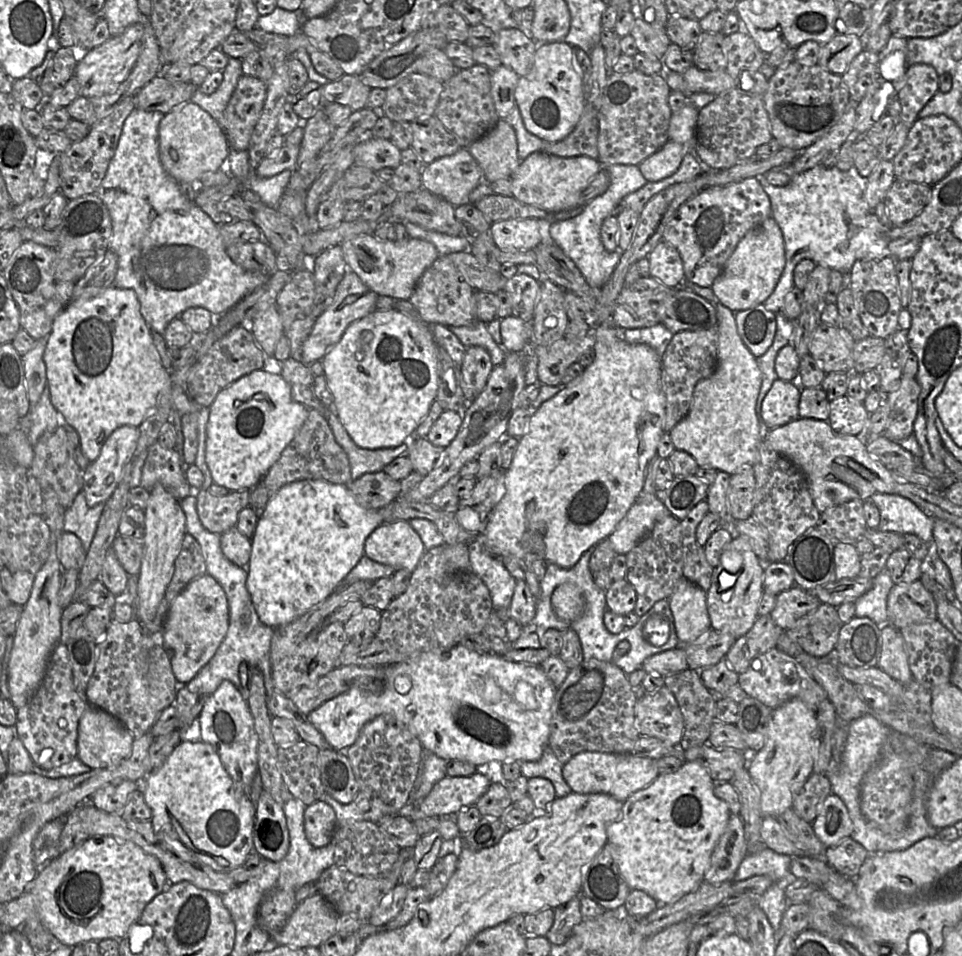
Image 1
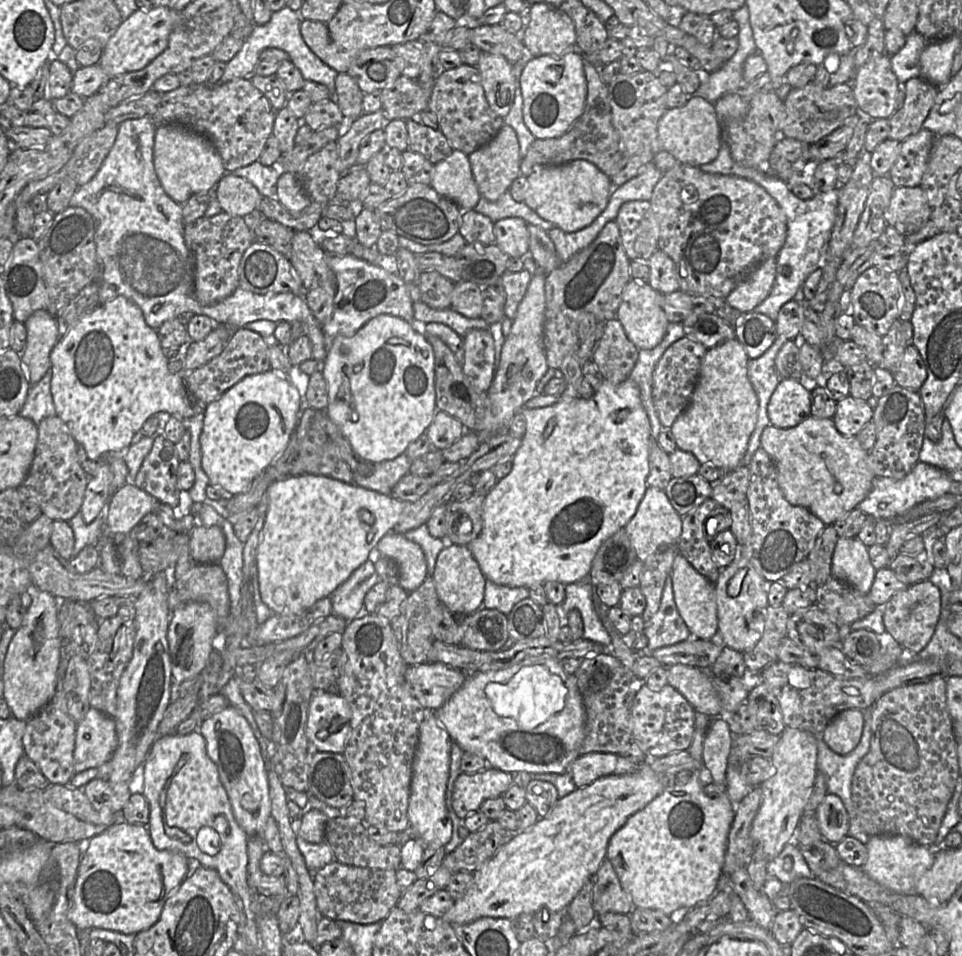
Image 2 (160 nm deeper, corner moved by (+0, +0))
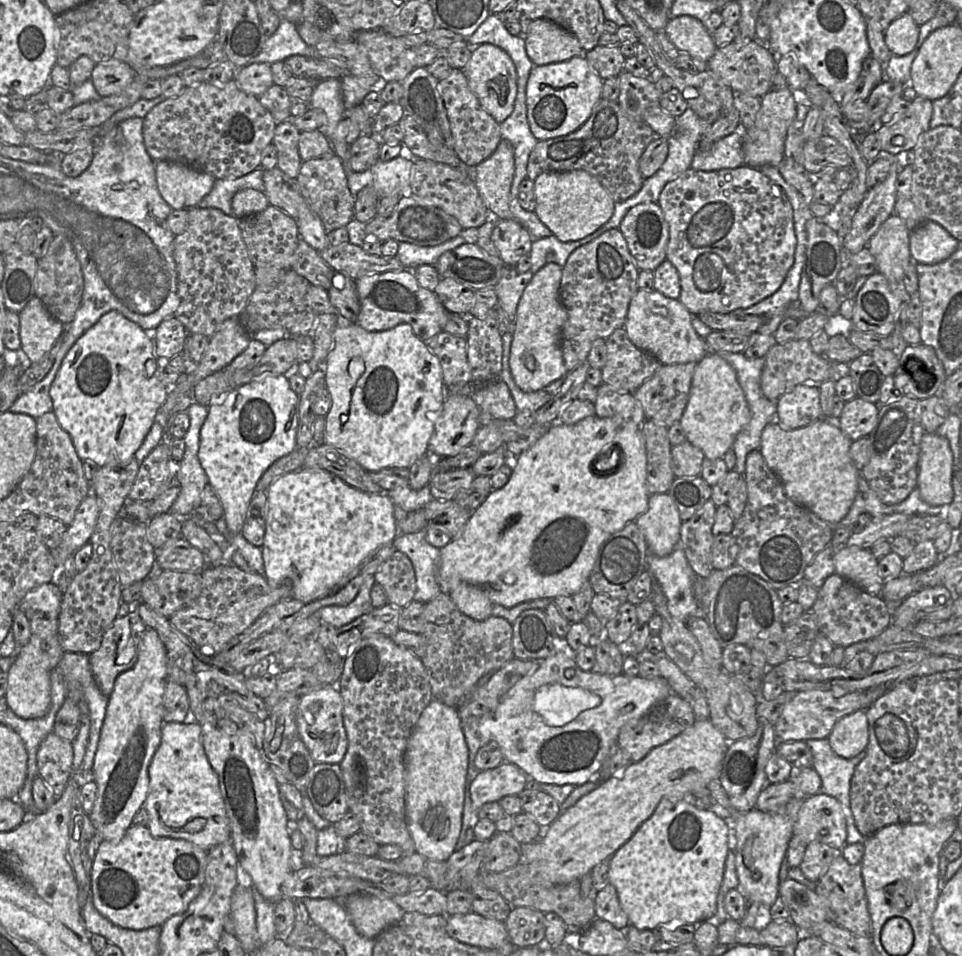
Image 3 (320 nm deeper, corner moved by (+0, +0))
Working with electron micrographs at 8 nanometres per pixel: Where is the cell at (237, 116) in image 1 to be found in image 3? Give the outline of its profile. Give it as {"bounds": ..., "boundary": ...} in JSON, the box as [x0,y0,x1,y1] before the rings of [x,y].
{"bounds":[143,79,276,179],"boundary":[[[234,79],[225,84],[211,84],[201,82],[193,86],[184,87],[176,96],[166,98],[156,106],[154,106],[148,114],[143,118],[143,140],[149,156],[156,161],[169,161],[187,165],[202,172],[212,175],[215,179],[237,178],[244,176],[257,168],[260,168],[262,152],[272,143],[276,122],[270,112],[262,106],[259,98],[242,91]]]}

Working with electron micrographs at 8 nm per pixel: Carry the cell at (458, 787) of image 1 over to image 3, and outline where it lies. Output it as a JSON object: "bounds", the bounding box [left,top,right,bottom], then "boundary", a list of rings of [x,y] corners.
{"bounds":[470,762,526,812],"boundary":[[[502,762],[499,766],[480,771],[470,784],[470,797],[473,810],[476,812],[488,802],[499,802],[507,795],[519,795],[526,784],[526,775],[518,766],[509,762]]]}

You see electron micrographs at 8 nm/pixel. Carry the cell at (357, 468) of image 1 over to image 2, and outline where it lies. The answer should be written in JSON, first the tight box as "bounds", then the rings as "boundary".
{"bounds":[353,453,411,495],"boundary":[[[403,453],[393,460],[374,463],[371,474],[353,474],[354,484],[384,495],[391,495],[398,481],[410,473],[411,462],[407,454]]]}

